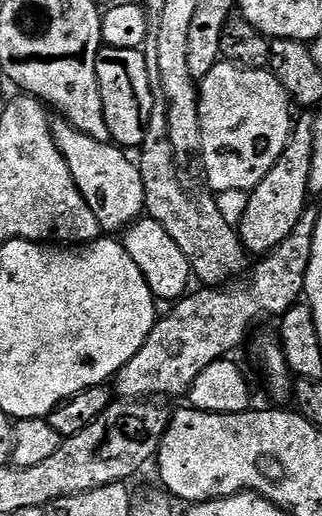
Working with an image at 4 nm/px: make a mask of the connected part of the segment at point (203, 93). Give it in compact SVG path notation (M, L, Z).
M220 62L198 81L206 187L212 193L250 193L273 170L291 137L293 101L275 73L261 68L240 68Z

